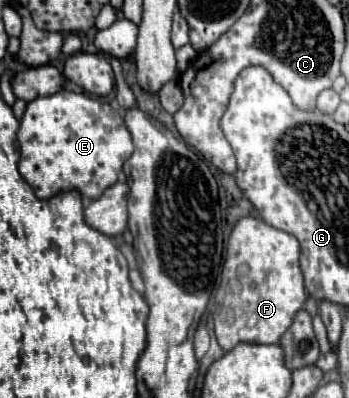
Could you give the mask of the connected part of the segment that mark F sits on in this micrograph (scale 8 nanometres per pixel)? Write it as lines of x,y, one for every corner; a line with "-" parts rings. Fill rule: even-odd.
240,218
230,234
226,262
222,268
222,284
216,292
214,326
218,344
232,350
240,342
278,344
280,336
290,328
296,312
304,306
308,294
300,272
298,240
260,218
-
256,280
266,280
258,284

